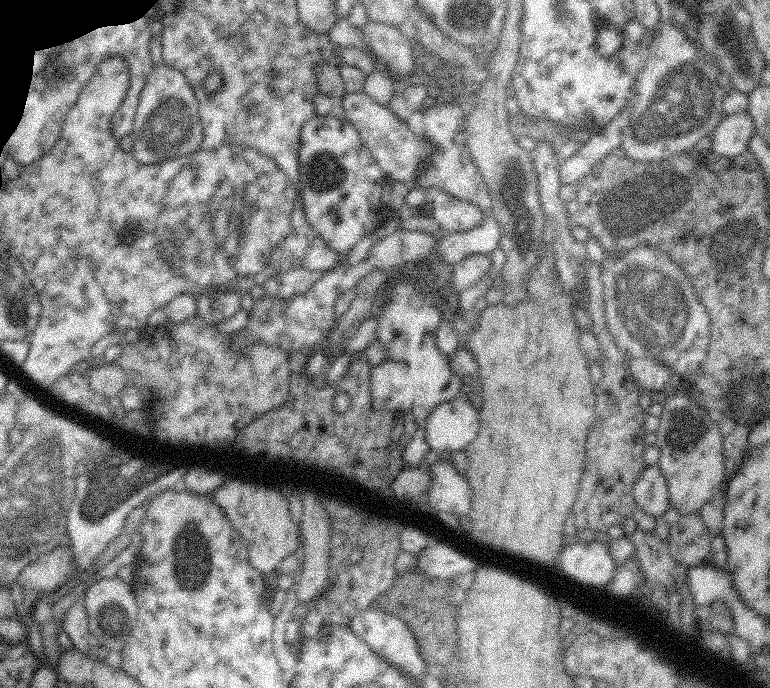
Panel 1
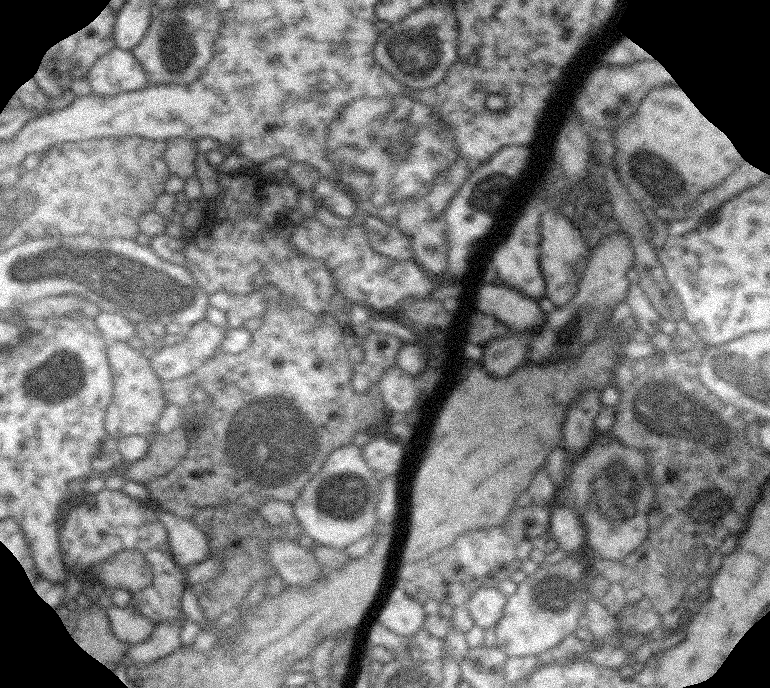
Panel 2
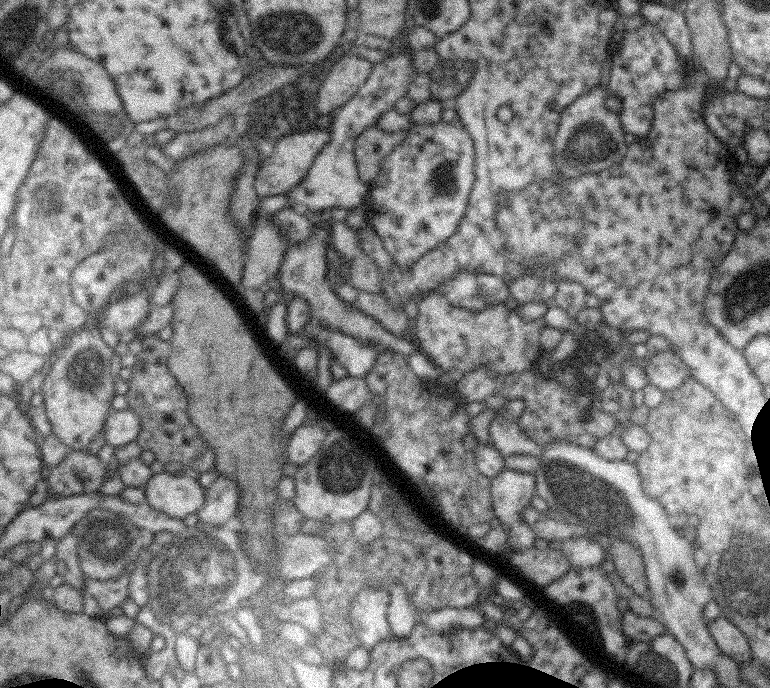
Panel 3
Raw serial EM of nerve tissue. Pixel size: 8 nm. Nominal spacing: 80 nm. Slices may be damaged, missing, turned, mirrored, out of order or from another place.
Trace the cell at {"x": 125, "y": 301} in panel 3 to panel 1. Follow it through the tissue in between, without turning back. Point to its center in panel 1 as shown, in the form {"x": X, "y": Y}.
{"x": 648, "y": 373}

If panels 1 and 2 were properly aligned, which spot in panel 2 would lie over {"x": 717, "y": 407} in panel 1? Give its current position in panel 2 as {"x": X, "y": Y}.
{"x": 590, "y": 608}

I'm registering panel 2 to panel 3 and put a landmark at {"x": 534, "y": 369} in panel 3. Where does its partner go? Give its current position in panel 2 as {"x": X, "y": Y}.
{"x": 278, "y": 244}

